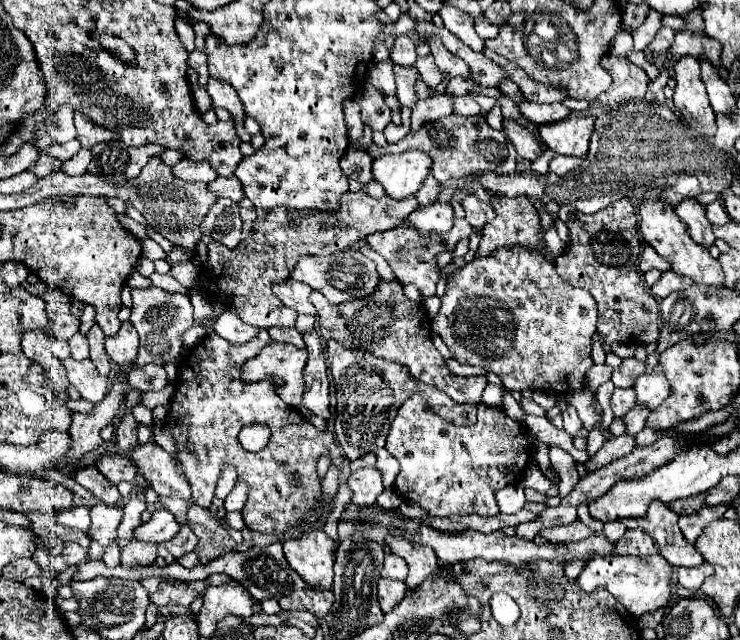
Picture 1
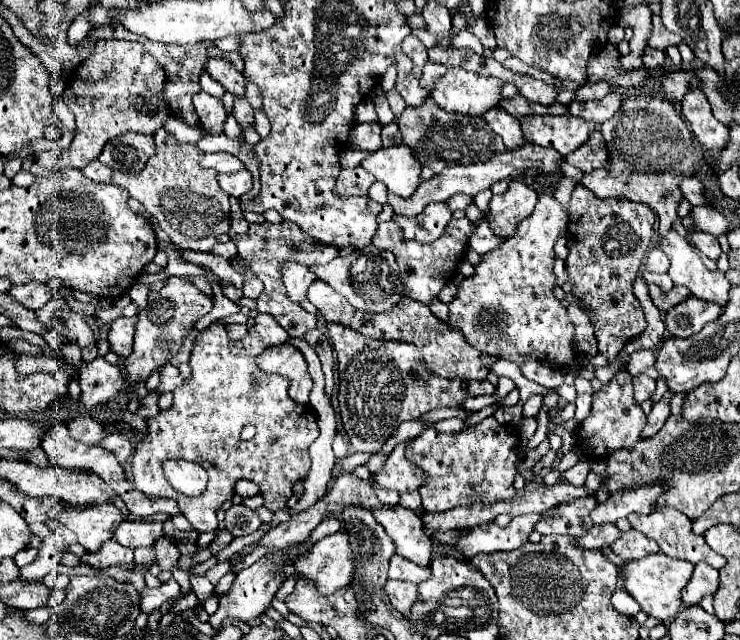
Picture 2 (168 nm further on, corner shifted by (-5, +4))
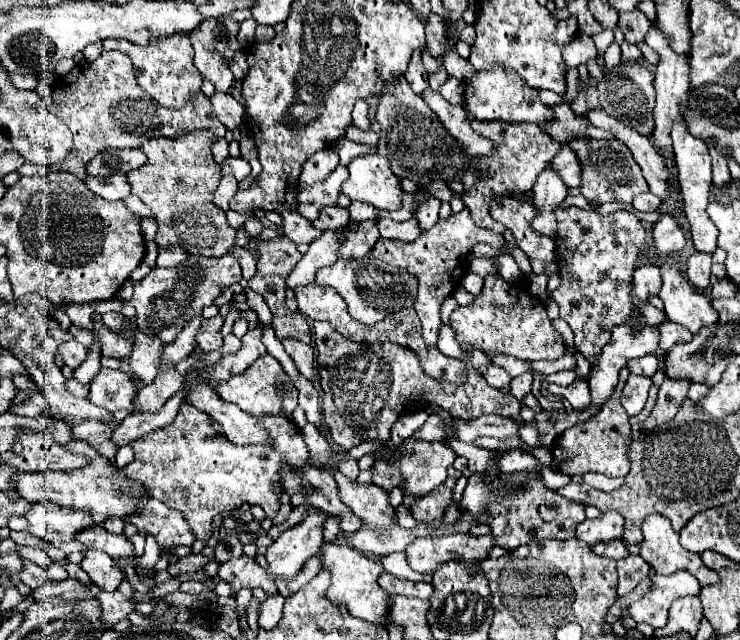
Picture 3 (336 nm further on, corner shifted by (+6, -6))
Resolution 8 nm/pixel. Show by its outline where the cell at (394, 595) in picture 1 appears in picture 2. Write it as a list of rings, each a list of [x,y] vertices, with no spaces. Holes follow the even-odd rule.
[[[387,579],[385,583],[385,591],[391,597],[391,605],[395,605],[395,609],[403,615],[409,613],[413,601],[417,599],[417,585],[415,583],[405,583],[405,581],[393,581]]]

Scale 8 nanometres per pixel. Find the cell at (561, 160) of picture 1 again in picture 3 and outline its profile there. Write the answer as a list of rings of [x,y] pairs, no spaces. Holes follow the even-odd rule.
[[[574,139],[574,141],[570,141],[570,147],[580,157],[582,195],[588,201],[596,201],[598,205],[602,205],[606,201],[620,201],[624,205],[630,205],[634,195],[648,191],[648,183],[638,167],[638,163],[634,161],[632,153],[628,151],[628,147],[624,147],[622,141],[618,141],[618,139],[610,139],[610,141],[606,141],[606,139],[590,139],[590,141]]]

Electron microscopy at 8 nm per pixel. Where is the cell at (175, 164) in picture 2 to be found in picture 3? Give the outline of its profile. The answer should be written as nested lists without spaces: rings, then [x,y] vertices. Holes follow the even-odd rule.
[[[196,129],[192,133],[184,133],[176,139],[150,139],[148,143],[142,145],[144,155],[148,157],[148,163],[138,167],[136,171],[128,173],[128,183],[132,187],[132,193],[138,195],[156,215],[158,221],[158,233],[154,237],[154,243],[160,247],[168,245],[180,245],[186,253],[192,255],[204,255],[204,257],[222,257],[234,247],[236,241],[236,231],[228,225],[226,213],[220,211],[212,203],[212,189],[218,185],[222,179],[220,175],[220,165],[212,157],[212,143],[216,141],[216,135],[208,129]]]

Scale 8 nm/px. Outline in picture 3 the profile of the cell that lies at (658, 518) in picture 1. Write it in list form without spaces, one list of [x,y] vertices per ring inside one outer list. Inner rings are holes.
[[[648,515],[642,523],[642,535],[644,535],[644,541],[640,543],[640,555],[658,571],[658,575],[672,575],[680,569],[684,571],[690,571],[698,581],[700,585],[714,585],[714,583],[720,583],[720,577],[716,575],[716,571],[708,569],[700,555],[698,553],[692,553],[692,551],[686,551],[680,543],[678,543],[678,533],[672,529],[672,525],[668,523],[668,519],[664,519],[664,515]]]

